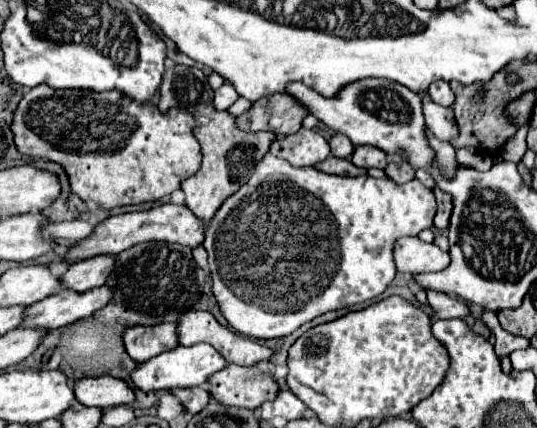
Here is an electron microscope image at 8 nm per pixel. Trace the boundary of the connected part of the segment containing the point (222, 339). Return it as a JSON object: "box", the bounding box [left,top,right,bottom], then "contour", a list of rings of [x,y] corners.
{"box":[178,310,274,366],"contour":[[[202,310],[188,312],[180,318],[180,322],[178,322],[178,342],[182,346],[194,346],[194,344],[200,344],[200,342],[212,344],[228,362],[234,362],[238,366],[254,366],[254,364],[258,364],[262,360],[270,360],[274,356],[272,348],[262,346],[256,340],[252,340],[248,336],[242,336],[242,334],[222,326],[210,312],[202,312]]]}

